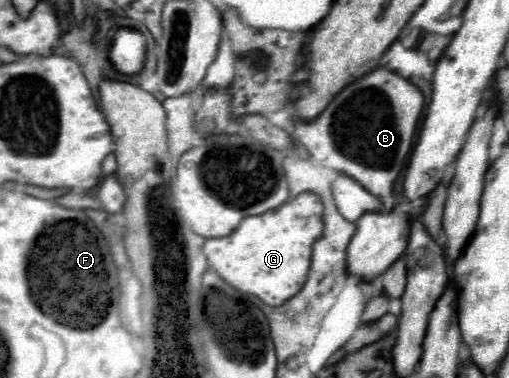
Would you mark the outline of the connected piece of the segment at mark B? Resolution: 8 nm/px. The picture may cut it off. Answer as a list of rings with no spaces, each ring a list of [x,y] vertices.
[[[375,67],[367,75],[355,79],[345,89],[341,89],[335,95],[335,99],[329,103],[329,107],[315,121],[295,123],[293,137],[309,151],[309,155],[319,165],[341,171],[341,173],[357,179],[367,191],[377,195],[385,207],[391,207],[391,203],[395,203],[393,183],[395,183],[395,179],[403,167],[403,161],[407,159],[407,153],[411,149],[423,103],[425,103],[423,93],[409,79],[397,75],[395,71],[391,71],[387,67]]]

